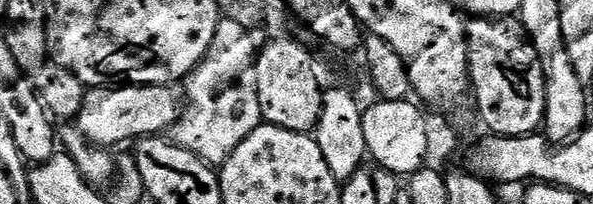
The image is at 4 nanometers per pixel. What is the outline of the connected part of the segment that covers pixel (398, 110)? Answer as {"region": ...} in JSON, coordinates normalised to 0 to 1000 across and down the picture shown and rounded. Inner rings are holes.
{"region":[[[631,490],[624,534],[617,529],[610,564],[612,667],[617,686],[617,740],[624,775],[636,784],[644,828],[669,853],[683,877],[703,848],[717,804],[720,760],[720,667],[717,569],[708,510],[695,515],[695,490],[651,495]]]}

